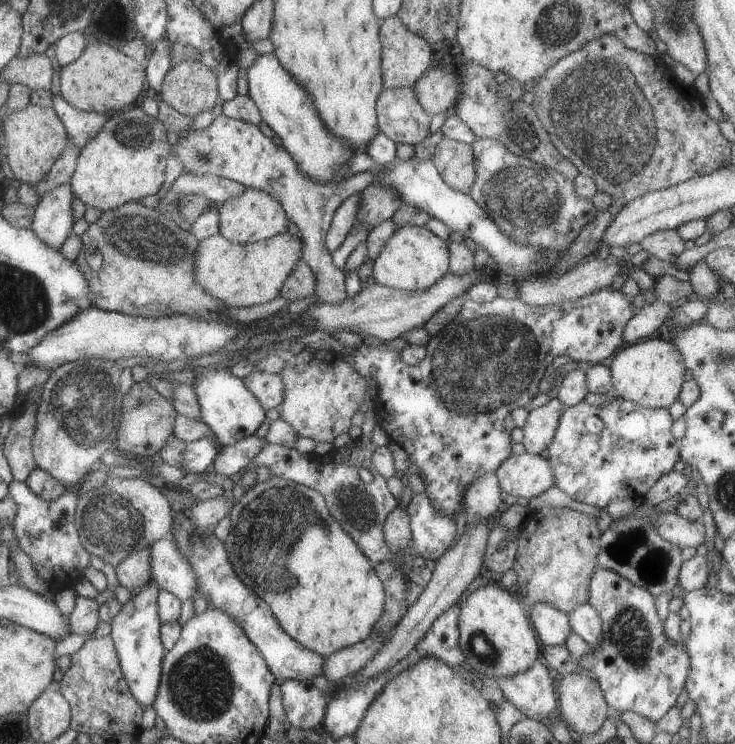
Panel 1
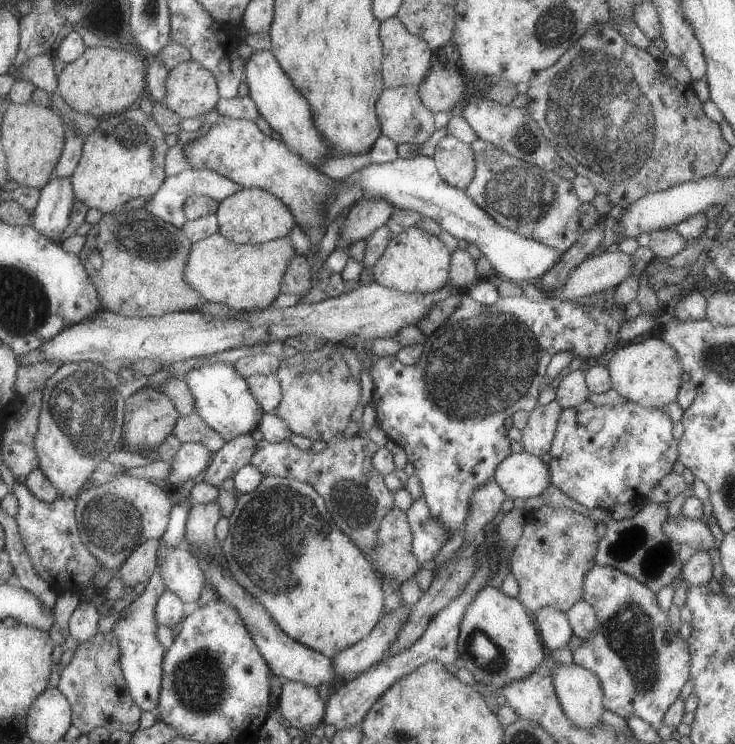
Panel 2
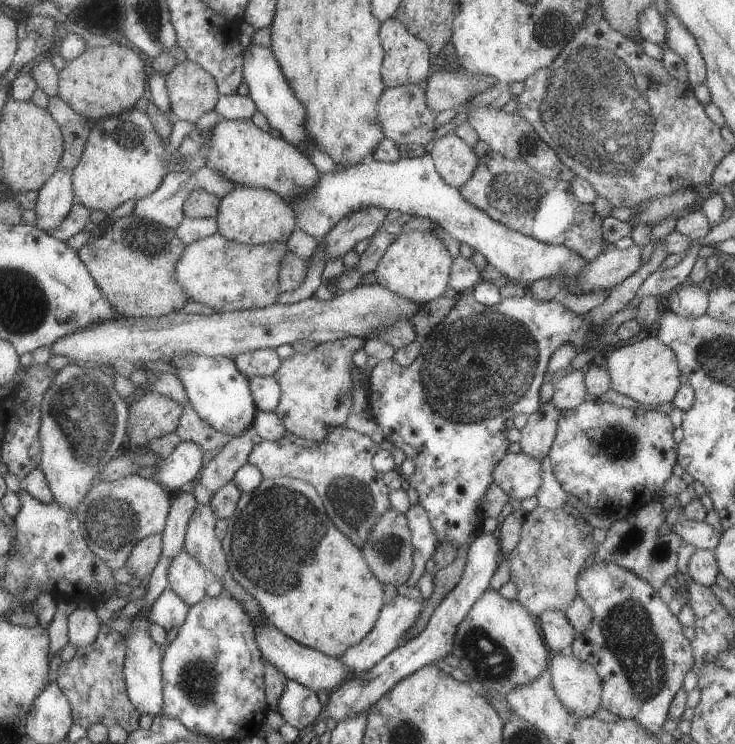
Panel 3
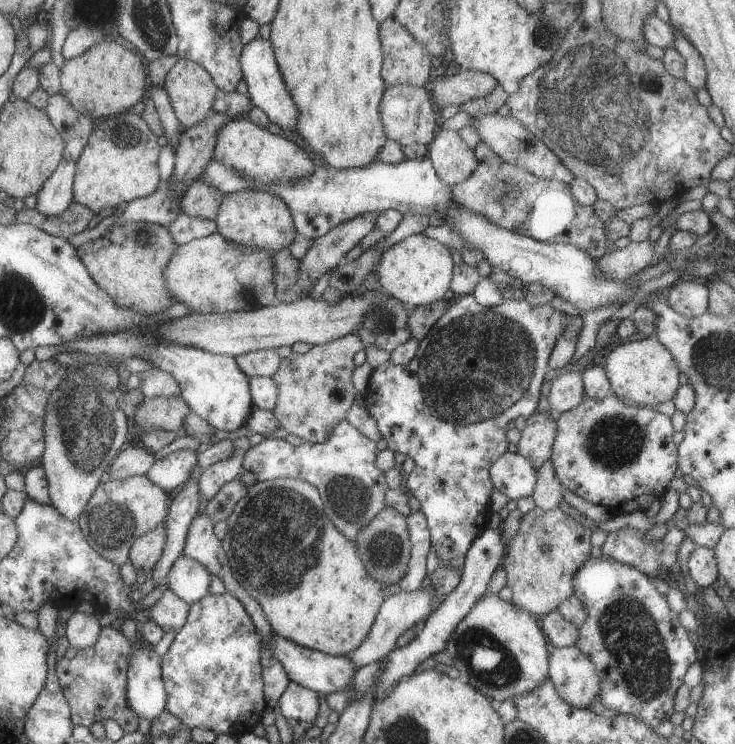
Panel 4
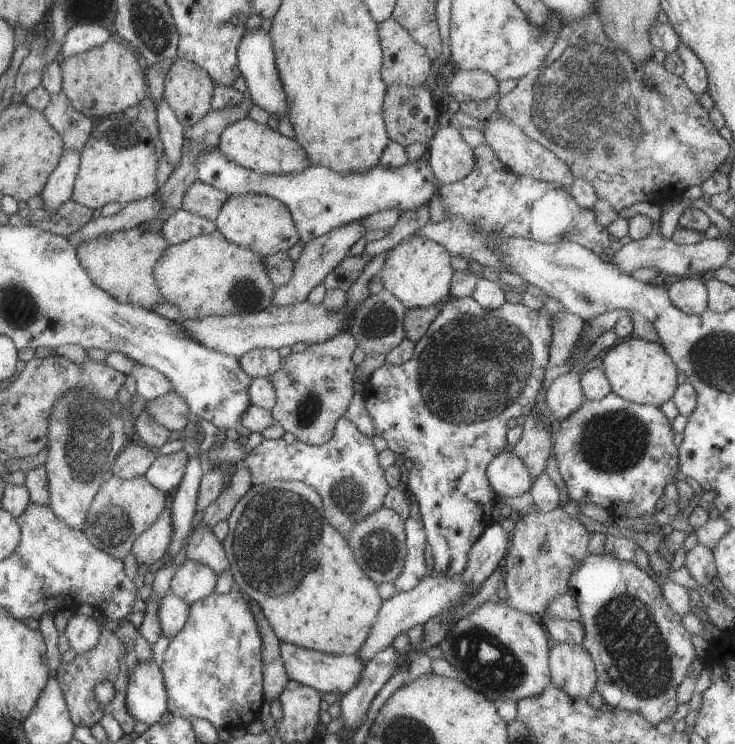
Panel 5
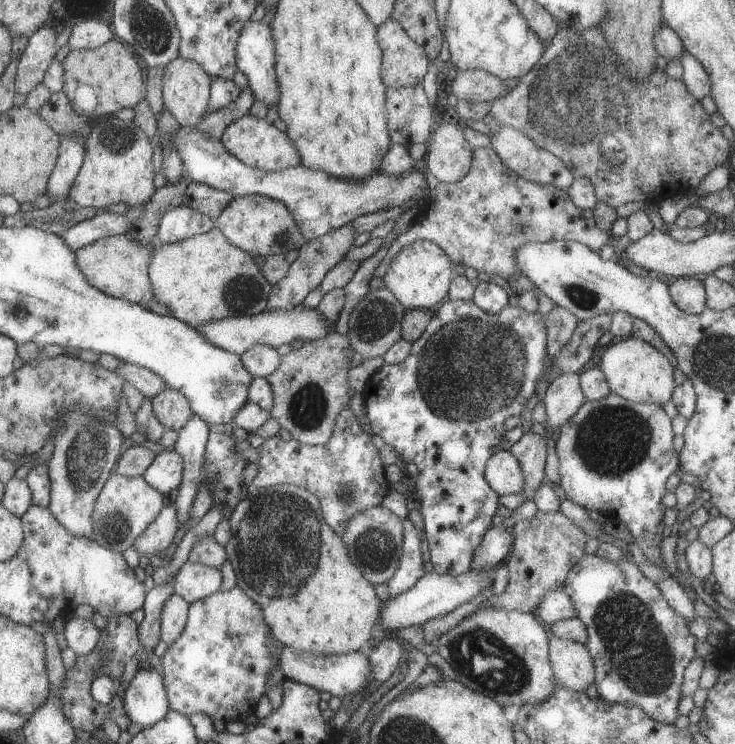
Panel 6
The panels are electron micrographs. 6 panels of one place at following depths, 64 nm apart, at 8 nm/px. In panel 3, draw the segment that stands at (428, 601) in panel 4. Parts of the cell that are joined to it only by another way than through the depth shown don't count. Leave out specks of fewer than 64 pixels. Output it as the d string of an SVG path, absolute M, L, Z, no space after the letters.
M398 595L392 602L384 603L382 610L378 615L378 620L374 628L363 638L358 644L348 648L342 656L338 656L338 660L342 660L344 666L348 666L351 675L358 674L370 670L374 665L378 664L387 654L398 647L398 640L405 636L405 633L416 623L418 616L422 612L426 601L422 599L410 599L405 596Z

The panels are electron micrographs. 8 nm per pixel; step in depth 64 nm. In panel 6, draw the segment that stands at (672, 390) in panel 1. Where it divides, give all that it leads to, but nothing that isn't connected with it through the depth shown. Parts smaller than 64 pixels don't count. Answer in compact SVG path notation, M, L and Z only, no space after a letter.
M628 336L616 344L610 343L602 354L601 360L600 368L605 374L612 393L632 402L659 404L660 406L671 400L676 388L674 366L658 348L654 348L648 342Z

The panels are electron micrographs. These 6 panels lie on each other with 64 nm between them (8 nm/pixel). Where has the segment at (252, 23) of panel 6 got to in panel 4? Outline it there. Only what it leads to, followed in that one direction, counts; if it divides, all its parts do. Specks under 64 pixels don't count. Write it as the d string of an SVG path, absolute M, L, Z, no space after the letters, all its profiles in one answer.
M256 36L251 42L243 45L240 64L244 82L247 84L248 95L254 106L258 106L268 116L269 122L280 126L282 132L286 130L298 132L296 124L298 124L300 110L284 84L284 78L280 74L271 41Z

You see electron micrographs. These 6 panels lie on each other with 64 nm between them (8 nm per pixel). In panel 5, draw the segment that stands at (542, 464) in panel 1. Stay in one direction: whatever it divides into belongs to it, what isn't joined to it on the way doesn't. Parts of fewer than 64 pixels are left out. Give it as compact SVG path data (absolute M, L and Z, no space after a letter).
M506 450L488 464L487 476L492 488L500 497L522 496L530 492L534 484L524 460Z

